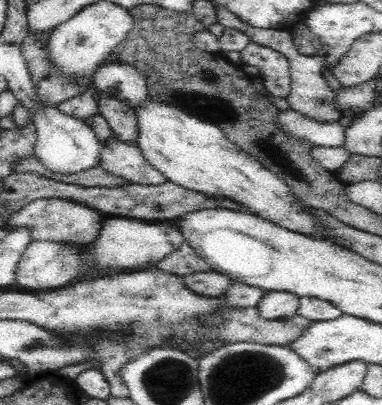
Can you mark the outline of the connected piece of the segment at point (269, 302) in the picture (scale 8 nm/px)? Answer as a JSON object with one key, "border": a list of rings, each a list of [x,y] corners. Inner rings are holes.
{"border":[[[266,291],[258,302],[258,313],[266,320],[286,320],[297,314],[299,296],[291,292]]]}

